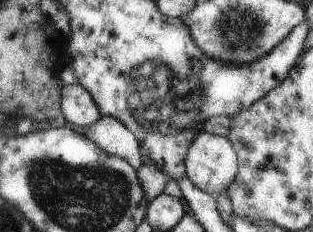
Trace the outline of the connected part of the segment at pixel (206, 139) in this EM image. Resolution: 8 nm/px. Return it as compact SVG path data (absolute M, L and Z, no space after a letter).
M200 133L190 144L185 159L186 176L203 192L224 195L238 173L238 156L224 136Z

